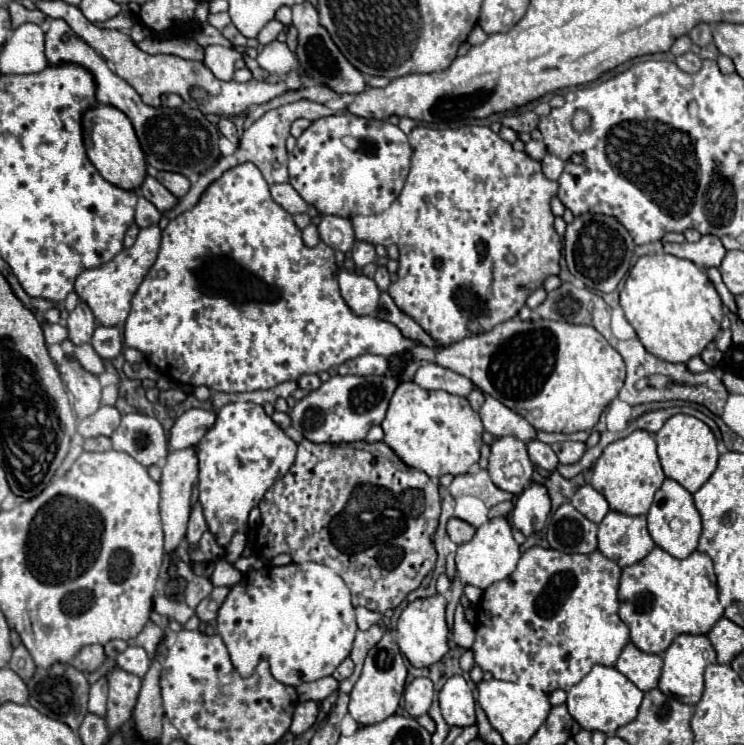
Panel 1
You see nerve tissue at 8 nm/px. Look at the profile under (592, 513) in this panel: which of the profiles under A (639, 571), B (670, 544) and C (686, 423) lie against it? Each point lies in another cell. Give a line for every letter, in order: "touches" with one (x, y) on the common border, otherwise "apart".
A: apart
B: apart
C: apart

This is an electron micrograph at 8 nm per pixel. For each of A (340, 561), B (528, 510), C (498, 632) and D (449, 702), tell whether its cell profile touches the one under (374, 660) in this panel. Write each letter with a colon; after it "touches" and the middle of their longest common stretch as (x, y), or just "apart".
A: apart
B: apart
C: apart
D: apart

